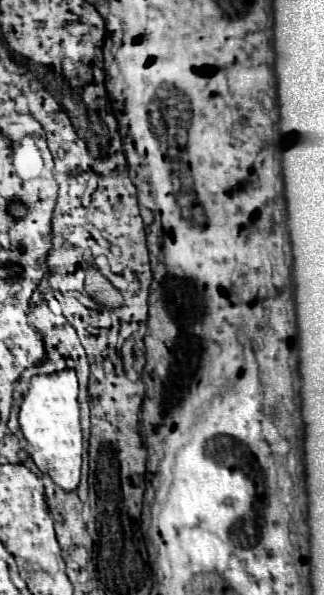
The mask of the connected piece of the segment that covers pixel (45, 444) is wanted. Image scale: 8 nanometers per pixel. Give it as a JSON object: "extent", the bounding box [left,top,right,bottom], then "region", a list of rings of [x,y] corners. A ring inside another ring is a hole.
{"extent":[20,371,82,493],"region":[[[74,371],[42,375],[30,379],[30,391],[20,407],[20,429],[30,445],[36,467],[66,493],[80,483],[82,467],[82,427],[80,427],[79,385]]]}

